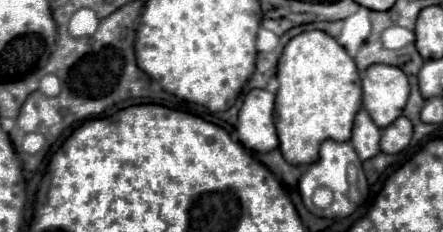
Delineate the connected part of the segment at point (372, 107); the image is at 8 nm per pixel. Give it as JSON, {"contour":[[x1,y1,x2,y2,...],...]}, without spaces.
{"contour":[[372,65,362,79,364,109,378,127,394,123,408,101,410,85,402,69,392,65]]}

